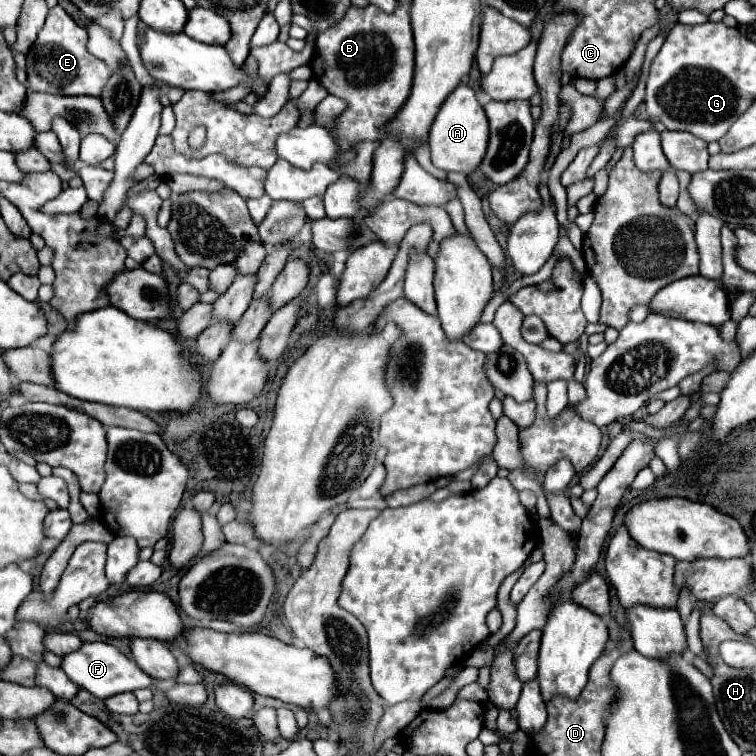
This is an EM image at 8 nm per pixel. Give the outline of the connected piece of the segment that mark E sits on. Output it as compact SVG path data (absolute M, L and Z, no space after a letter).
M55 6L49 10L47 22L27 54L27 76L27 88L33 92L65 92L65 96L89 94L98 97L103 84L107 84L107 76L111 76L111 70L103 60L87 52L87 30L77 26L61 6Z

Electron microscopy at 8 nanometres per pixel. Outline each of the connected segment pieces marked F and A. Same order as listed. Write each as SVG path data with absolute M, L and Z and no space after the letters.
M85 642L77 652L67 654L63 658L65 674L81 688L89 690L93 696L105 700L107 696L115 696L121 692L133 692L139 688L151 688L157 682L145 674L133 660L129 660L123 652L119 652L115 646L107 642Z
M461 82L445 98L429 128L427 144L431 148L431 162L445 172L471 174L477 170L479 160L483 160L483 152L487 150L487 136L489 136L487 116L475 98L475 92Z

